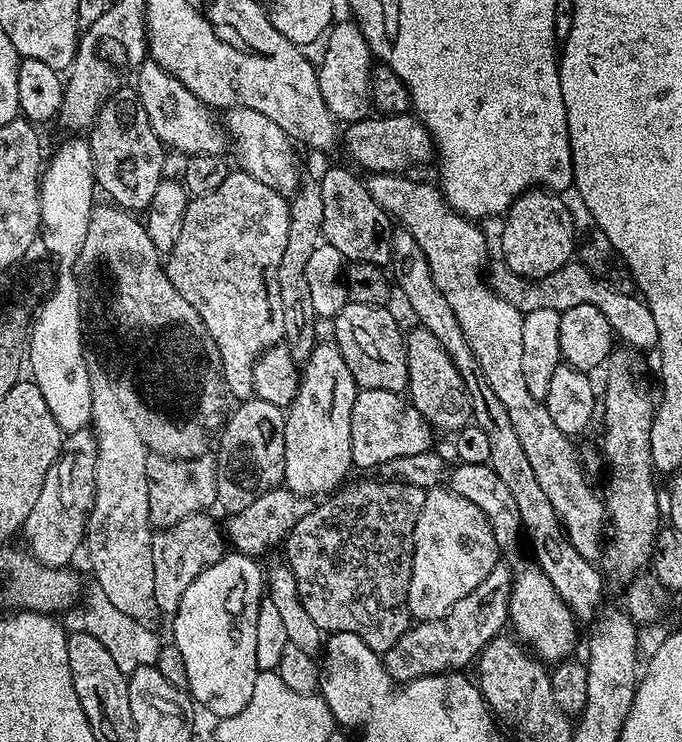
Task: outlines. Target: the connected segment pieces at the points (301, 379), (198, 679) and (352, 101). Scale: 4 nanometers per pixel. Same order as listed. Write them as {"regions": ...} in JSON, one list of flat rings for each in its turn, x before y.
{"regions":[[[334,342,317,343,310,358,303,361,302,371,298,376,296,397,288,405,284,417,286,454,283,487,290,489,296,496,320,498,337,491,349,479,348,471,353,471,354,468,350,450,350,414,354,414,354,398,357,391,354,374,350,374,350,366,346,366,342,350,338,350]],[[232,550,229,551,221,560,214,562,214,566,210,566,206,570,202,570,202,574,198,574,198,578,194,578,194,582,190,582,190,586,186,586,186,594,182,594,182,598,178,602,176,611,171,617,172,620,172,636,174,646,178,650,182,650,182,662,186,662,186,678,188,679,187,691,190,693,193,701,197,705,200,704,208,712,213,712,216,718,233,716,238,714,246,706,246,702,250,702,250,694,254,694,254,682,260,672,258,666,258,606,262,597,266,592,266,576,259,568,257,561,250,556,244,556,242,553]],[[351,19,333,23,326,33,328,45,324,48,324,57,318,60,316,77,318,90,322,90,322,102,330,110,337,122,345,125,359,120,367,120,373,111,372,106,372,70,374,57,360,25]]]}

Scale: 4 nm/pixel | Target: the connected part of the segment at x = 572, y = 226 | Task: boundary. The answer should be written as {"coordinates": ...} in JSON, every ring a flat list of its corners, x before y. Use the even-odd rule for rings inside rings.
{"coordinates":[[529,190,508,207,508,221,500,236,500,248,504,251,503,263,507,264,510,271,537,280,573,259,574,241,577,239,576,224,572,221,571,210,560,199,551,190]]}

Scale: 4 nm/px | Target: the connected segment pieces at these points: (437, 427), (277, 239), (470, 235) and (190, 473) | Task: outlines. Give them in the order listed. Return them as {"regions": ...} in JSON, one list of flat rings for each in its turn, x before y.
{"regions":[[[416,326,406,336,408,350,408,386,407,399,422,414,422,418,437,433,455,434,472,420,470,394,462,382,462,374,450,362,450,354,442,350,442,342,430,334,430,330]],[[242,170,229,171,226,182,222,182,220,186,210,190,208,194,192,196,189,199,182,218,182,230,178,230,178,242,174,242,171,252,167,253,166,256,166,271,170,282,174,282,174,287,180,288,183,293,182,298,186,298,190,302,190,306,198,312,204,327,208,331,208,335,217,343,219,350,224,353,225,367,228,368,225,386,237,401,247,400,253,395,256,386,254,374,256,373,256,363,259,362,260,355,284,340,282,294,278,294,278,262,282,262,282,253,286,251,286,234,290,230,290,222,292,221,288,205,289,201,281,192,276,192,270,186,265,186,264,183,258,182,258,178,254,178]],[[378,172,369,175,366,183,374,202,378,202,378,206,382,206,391,219,395,223,397,220,400,223,397,225,412,235,418,246,422,246,426,262,430,262,434,286,438,286,438,290,442,290,442,298,450,302,450,310,454,310,454,318,458,318,458,326,462,326,462,334,466,334,466,342,470,342,470,350,474,350,478,366,482,366,482,374,486,374,486,382,490,382,490,390,494,390,498,402,506,406,514,434,518,434,518,443,534,470,534,478,538,478,538,486,542,486,546,498,550,498,550,506,554,506,554,514,558,514,565,536,582,558,596,562,599,556,601,559,602,545,606,540,604,501,588,485,589,477,582,467,582,460,572,449,573,441,558,430,554,418,550,418,550,410,536,400,530,390,526,390,526,382,522,378,524,313,510,306,506,298,498,298,498,294,488,287,488,240,480,233,481,225,453,210,439,190,412,192,408,196,406,177,404,174]],[[152,454,146,462,146,478,150,490,150,522,153,529,169,528,174,526,174,522,182,522,182,518,190,518,190,514,208,512,217,507,218,474,215,455,172,459]]]}

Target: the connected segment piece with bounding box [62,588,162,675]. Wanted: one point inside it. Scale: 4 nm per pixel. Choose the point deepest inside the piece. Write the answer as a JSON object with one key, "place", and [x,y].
{"place":[131,642]}

